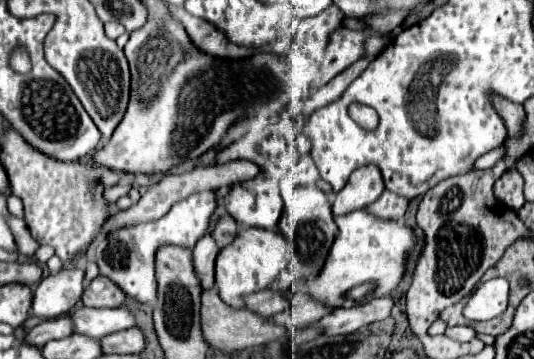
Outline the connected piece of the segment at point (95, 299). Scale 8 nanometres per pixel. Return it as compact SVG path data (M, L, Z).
M106 276L94 278L82 294L84 306L90 308L118 308L126 300L126 294Z

